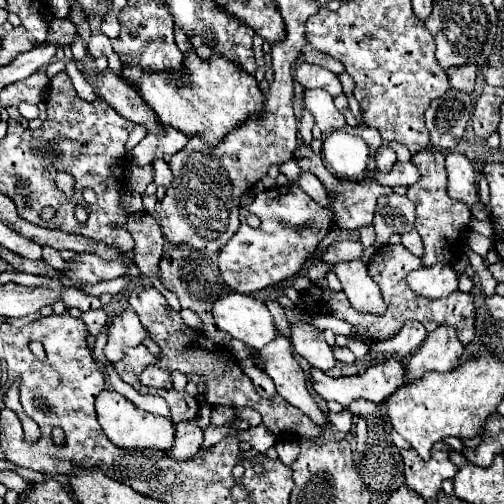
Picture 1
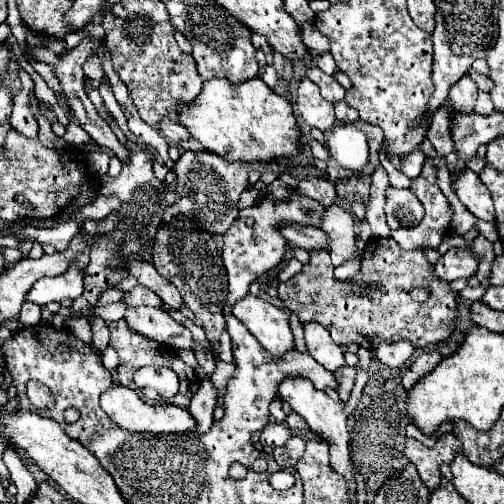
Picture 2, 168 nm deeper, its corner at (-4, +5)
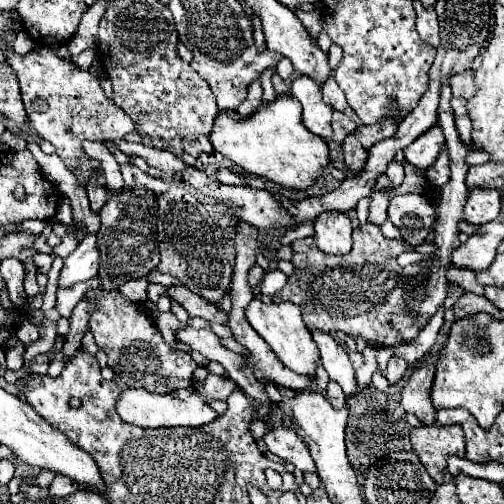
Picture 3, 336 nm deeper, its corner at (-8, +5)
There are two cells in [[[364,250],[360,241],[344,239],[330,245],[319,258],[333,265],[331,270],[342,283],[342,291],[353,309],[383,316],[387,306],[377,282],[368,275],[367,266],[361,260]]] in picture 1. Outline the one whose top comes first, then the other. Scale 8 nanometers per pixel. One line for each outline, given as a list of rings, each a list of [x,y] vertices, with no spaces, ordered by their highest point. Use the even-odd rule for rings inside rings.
[[[344,239],[330,245],[330,247],[319,255],[319,258],[329,265],[335,265],[342,262],[361,259],[364,250],[365,247],[363,247],[360,241],[354,242],[354,240]]]
[[[361,259],[351,260],[335,264],[331,270],[342,283],[342,291],[353,309],[383,316],[387,310],[386,303],[377,282],[368,275],[367,266],[364,264]]]

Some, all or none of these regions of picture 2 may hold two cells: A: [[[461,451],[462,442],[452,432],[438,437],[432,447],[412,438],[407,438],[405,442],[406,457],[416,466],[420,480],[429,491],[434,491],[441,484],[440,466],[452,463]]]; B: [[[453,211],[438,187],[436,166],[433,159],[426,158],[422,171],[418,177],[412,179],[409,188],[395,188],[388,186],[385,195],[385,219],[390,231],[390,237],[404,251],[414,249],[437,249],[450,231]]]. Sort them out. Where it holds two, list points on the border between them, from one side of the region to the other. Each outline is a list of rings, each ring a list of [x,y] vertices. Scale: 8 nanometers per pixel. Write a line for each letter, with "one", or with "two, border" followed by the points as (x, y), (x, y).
A: one
B: two, border (409, 188), (419, 200), (424, 209), (424, 214), (414, 226), (391, 230)

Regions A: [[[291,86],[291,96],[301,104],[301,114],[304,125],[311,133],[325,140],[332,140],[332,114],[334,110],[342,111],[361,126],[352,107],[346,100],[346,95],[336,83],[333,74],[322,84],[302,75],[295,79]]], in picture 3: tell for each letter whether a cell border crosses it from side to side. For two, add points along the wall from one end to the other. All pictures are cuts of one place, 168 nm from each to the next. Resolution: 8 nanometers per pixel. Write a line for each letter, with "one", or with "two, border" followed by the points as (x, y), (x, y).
A: two, border (321, 84), (322, 99), (335, 109)

